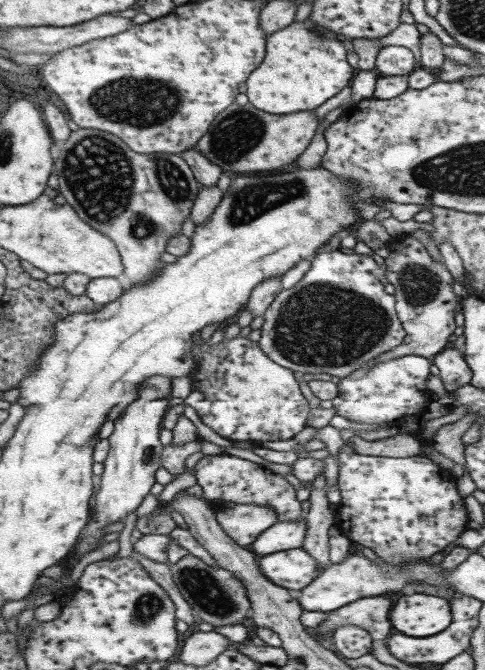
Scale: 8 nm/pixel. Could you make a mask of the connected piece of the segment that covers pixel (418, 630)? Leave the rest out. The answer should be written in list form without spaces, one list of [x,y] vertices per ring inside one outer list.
[[[412,591],[393,604],[389,616],[398,632],[417,639],[437,635],[452,622],[448,598]]]

